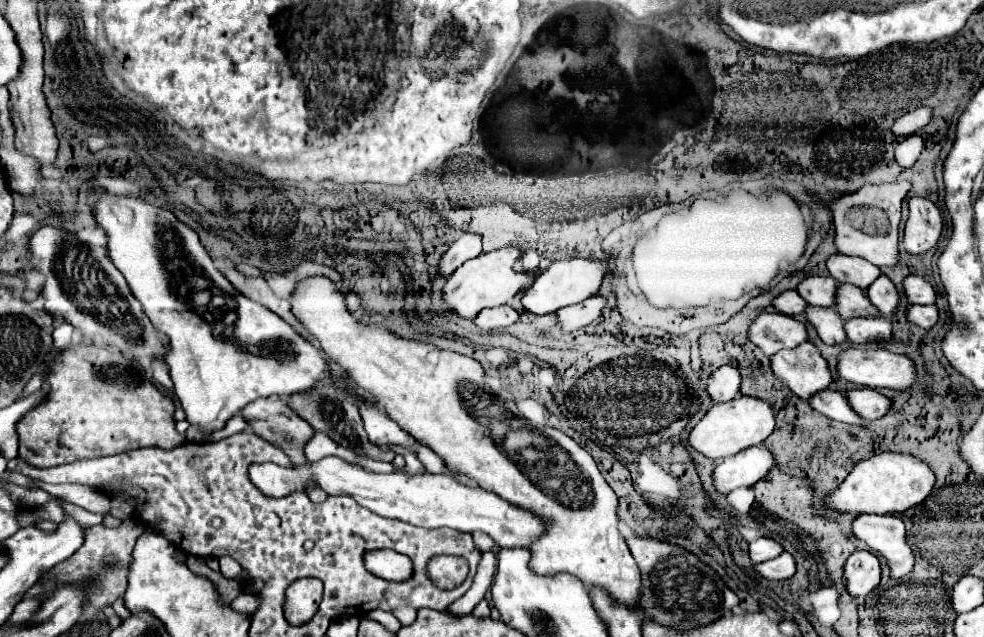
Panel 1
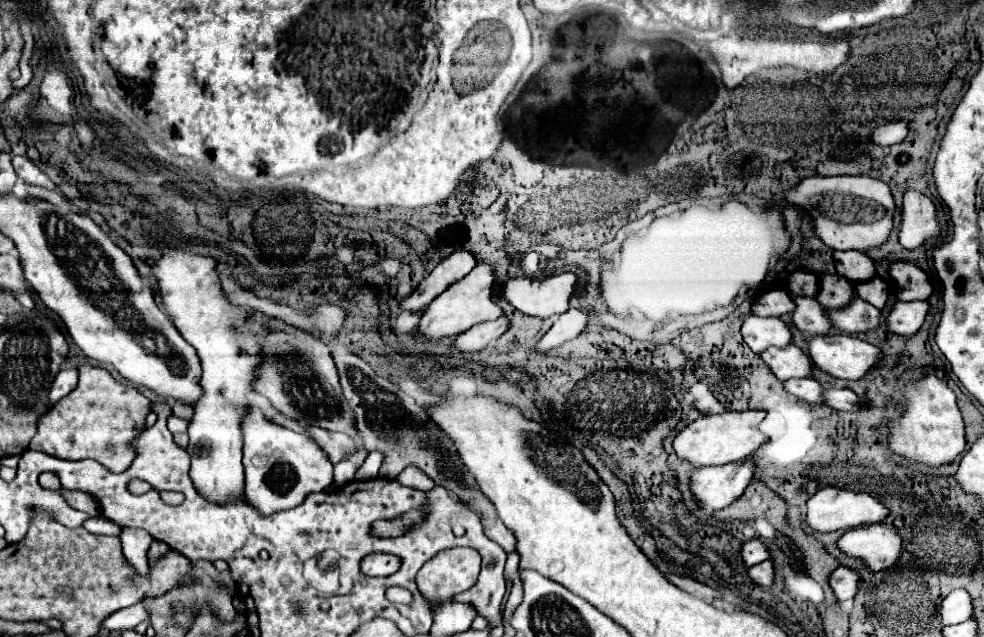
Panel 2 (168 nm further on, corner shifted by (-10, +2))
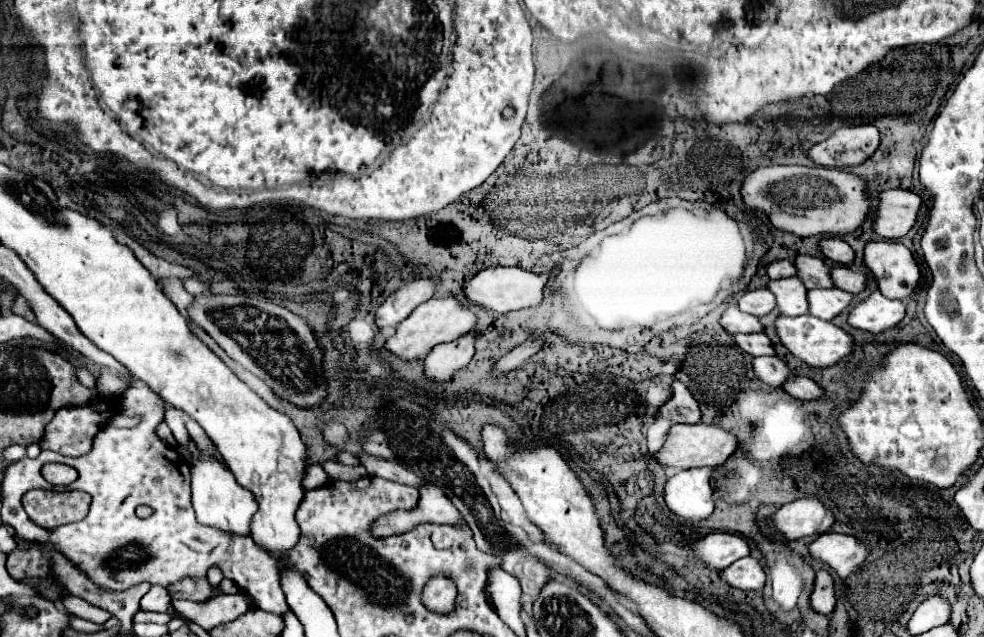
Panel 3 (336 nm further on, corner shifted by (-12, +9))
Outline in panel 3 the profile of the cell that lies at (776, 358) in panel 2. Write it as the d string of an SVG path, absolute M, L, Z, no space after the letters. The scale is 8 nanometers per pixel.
M737 333L735 335L735 341L737 345L747 351L749 355L753 357L759 357L759 355L771 355L771 357L777 357L777 351L771 343L771 339L765 335L765 333L749 333L749 335L743 335L743 333Z

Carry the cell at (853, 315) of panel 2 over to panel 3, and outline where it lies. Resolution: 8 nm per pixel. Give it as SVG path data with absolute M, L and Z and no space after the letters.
M833 287L833 289L811 289L807 293L807 297L809 297L809 307L811 307L809 313L823 319L823 321L835 319L855 299L855 295L851 295L847 291L839 291L837 287Z

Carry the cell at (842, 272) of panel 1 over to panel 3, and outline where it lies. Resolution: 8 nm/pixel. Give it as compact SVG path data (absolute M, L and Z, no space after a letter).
M831 237L831 239L823 239L821 241L821 251L825 253L825 257L829 257L831 261L839 263L839 265L851 265L855 261L855 251L849 243L845 243L839 237Z

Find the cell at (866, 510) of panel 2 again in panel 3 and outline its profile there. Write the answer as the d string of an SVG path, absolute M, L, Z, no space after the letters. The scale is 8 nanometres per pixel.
M809 495L779 507L773 515L773 533L781 533L787 541L793 541L805 535L827 533L833 523L835 515L829 505Z

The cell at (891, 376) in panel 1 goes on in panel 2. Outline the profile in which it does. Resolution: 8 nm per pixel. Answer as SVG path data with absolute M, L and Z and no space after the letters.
M821 334L807 340L811 362L833 378L859 380L881 360L881 350L849 334Z

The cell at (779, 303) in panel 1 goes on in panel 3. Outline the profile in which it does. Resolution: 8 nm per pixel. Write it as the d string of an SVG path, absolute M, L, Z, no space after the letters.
M753 289L753 291L747 291L741 299L739 299L739 309L749 313L749 315L755 315L755 317L763 317L767 313L771 313L775 309L775 295L771 295L771 291L765 289Z

